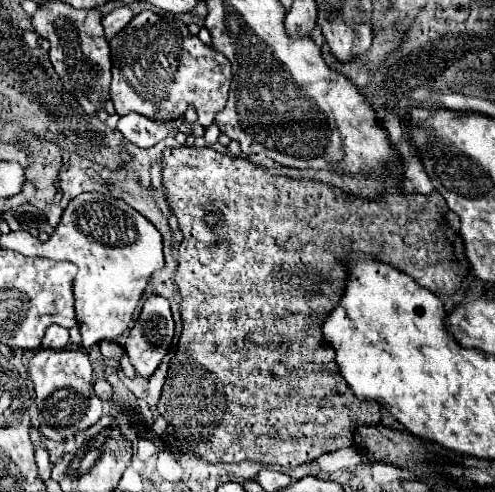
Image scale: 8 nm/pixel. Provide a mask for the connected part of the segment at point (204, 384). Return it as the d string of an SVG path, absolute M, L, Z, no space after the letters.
M167 148L163 152L165 160L165 188L167 188L167 202L177 214L179 228L183 232L183 242L179 246L179 266L175 272L175 284L183 294L181 302L181 318L183 318L183 332L177 342L175 358L171 360L167 382L163 386L163 394L159 400L159 414L167 420L167 432L173 434L183 448L195 452L197 458L203 458L205 462L217 464L217 462L243 462L253 460L259 464L273 464L273 466L299 466L305 462L315 460L317 456L325 452L335 452L341 448L353 446L353 428L361 424L377 424L381 420L381 408L379 404L371 404L365 398L359 398L351 394L347 382L343 382L343 376L339 374L339 366L335 366L335 350L323 342L321 326L335 304L343 298L343 290L347 288L349 268L345 262L345 256L351 252L363 252L373 256L377 262L389 264L405 274L409 274L417 284L431 290L435 296L451 296L457 292L471 272L469 260L463 250L463 240L459 234L455 234L449 224L445 222L445 210L447 204L441 198L439 192L431 192L429 196L423 196L419 192L385 192L377 198L351 198L351 194L327 186L323 182L311 180L311 178L289 178L289 176L277 176L267 172L267 168L253 164L247 158L233 158L229 154L217 152L215 148Z

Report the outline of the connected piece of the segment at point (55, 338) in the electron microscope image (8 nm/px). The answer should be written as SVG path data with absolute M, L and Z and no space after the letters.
M49 326L43 338L43 348L53 348L53 350L61 350L69 344L69 330L63 326Z

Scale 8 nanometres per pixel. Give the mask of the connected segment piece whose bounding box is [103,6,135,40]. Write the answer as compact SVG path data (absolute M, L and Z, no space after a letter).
M121 6L121 8L115 8L113 12L105 14L103 16L103 28L105 28L107 40L111 40L119 30L123 30L133 16L135 16L135 12L129 6Z

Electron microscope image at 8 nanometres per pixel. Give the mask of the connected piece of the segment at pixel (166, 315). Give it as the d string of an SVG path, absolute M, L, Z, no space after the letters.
M149 296L145 300L145 306L135 322L135 326L131 328L129 332L129 338L125 342L125 352L131 360L131 364L135 366L135 370L149 378L151 374L155 374L155 370L159 368L161 360L167 356L169 348L171 348L171 342L173 342L173 334L175 334L175 322L173 322L173 316L171 316L171 306L169 306L169 300L163 298L163 296Z

